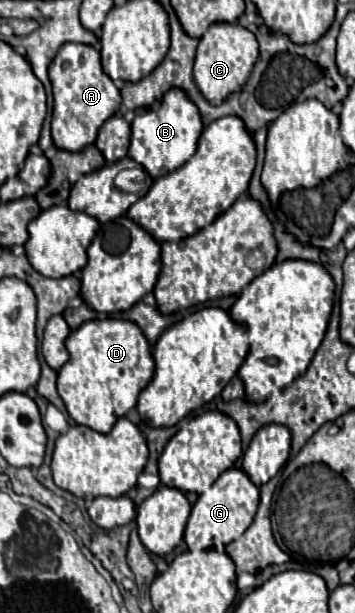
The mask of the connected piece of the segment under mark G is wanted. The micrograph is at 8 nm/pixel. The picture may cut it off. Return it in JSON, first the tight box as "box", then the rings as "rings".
{"box":[184,468,258,550],"rings":[[[238,468],[226,470],[204,494],[198,496],[196,504],[192,506],[184,542],[188,550],[224,550],[226,544],[240,538],[246,528],[252,524],[254,514],[258,510],[258,486]]]}

